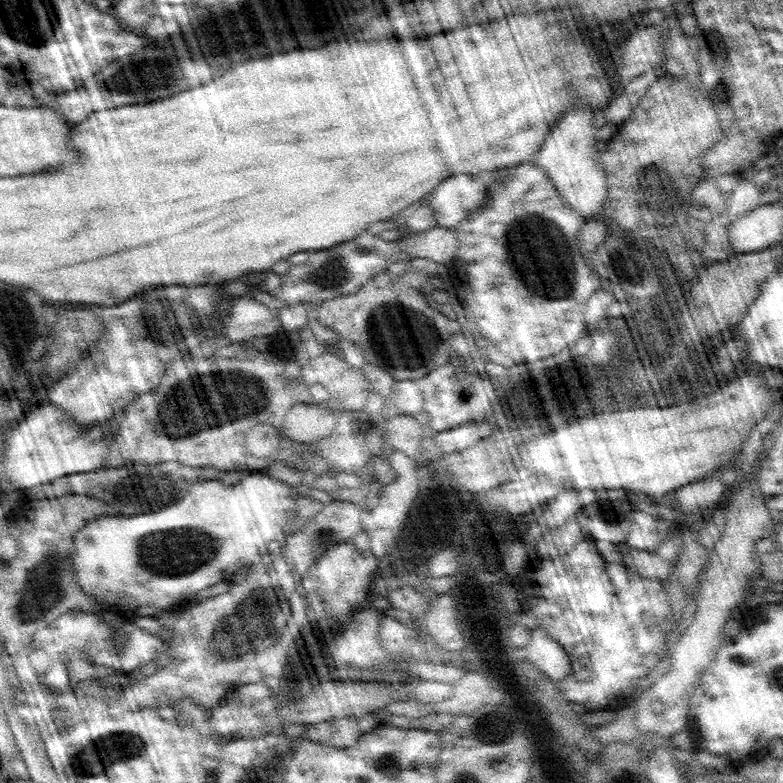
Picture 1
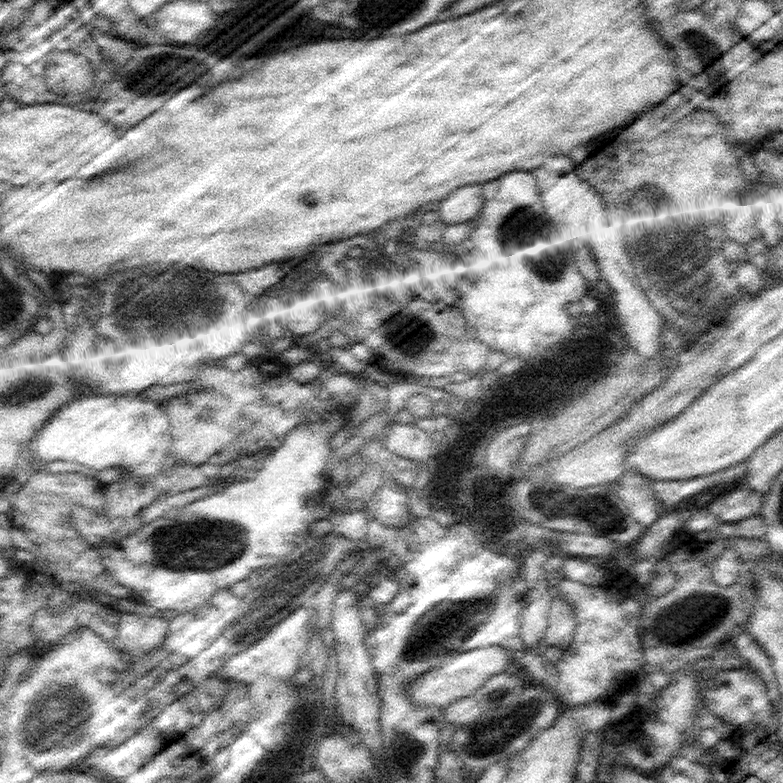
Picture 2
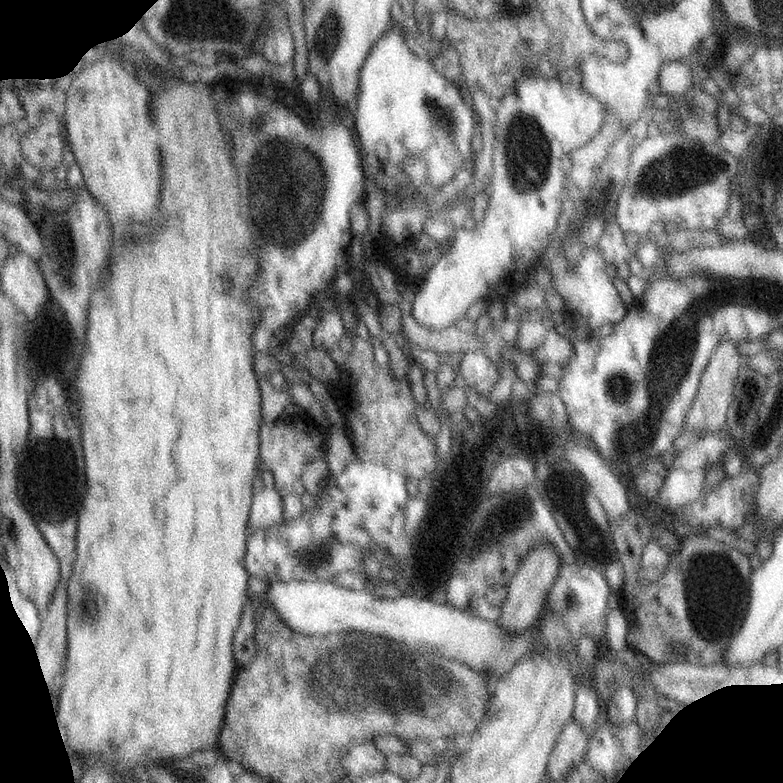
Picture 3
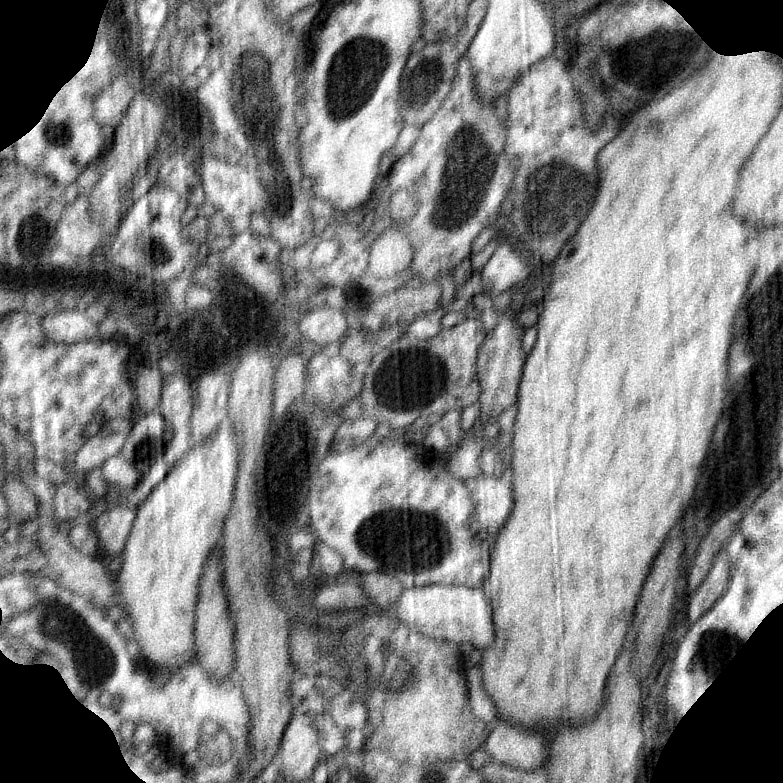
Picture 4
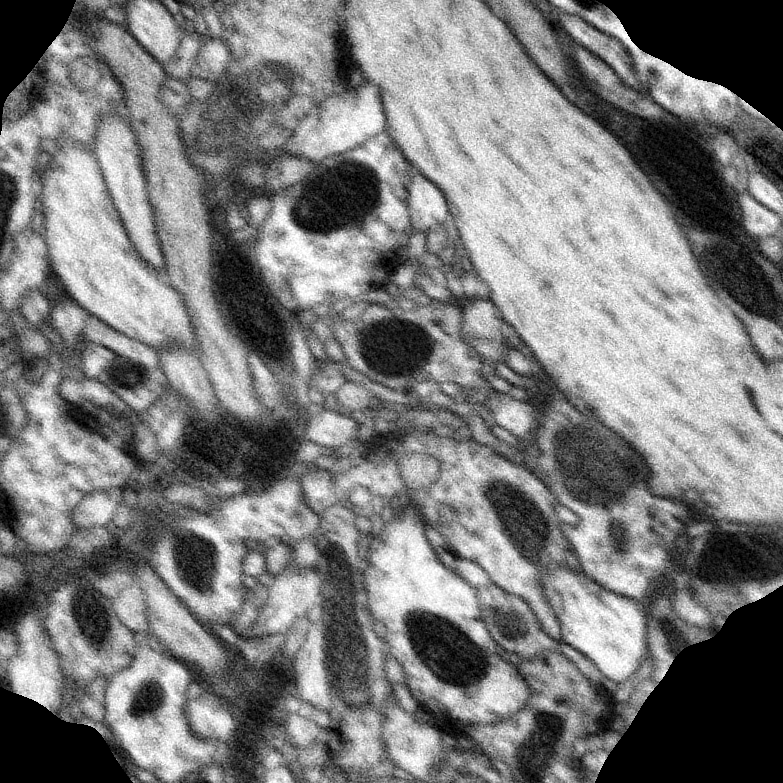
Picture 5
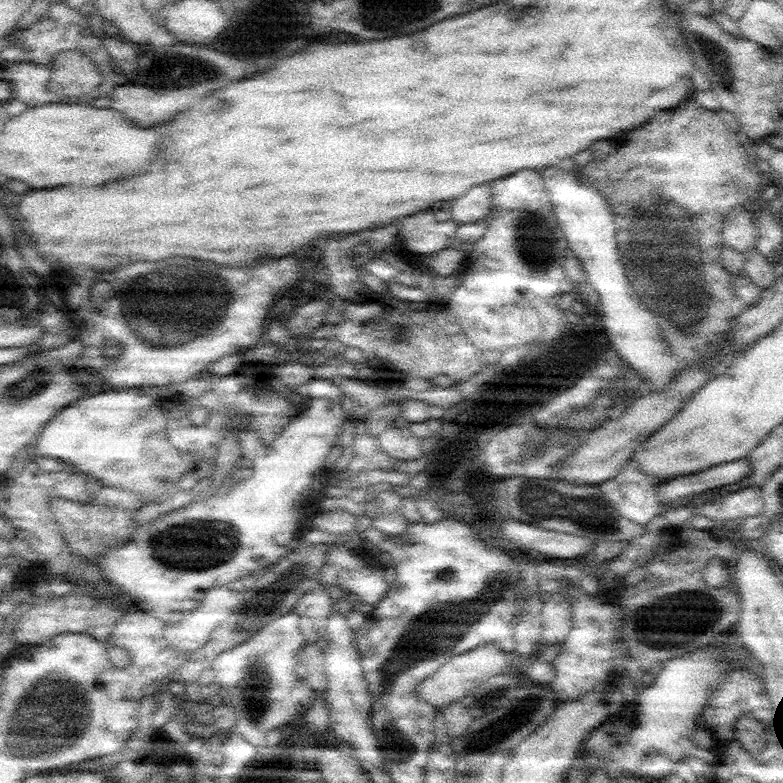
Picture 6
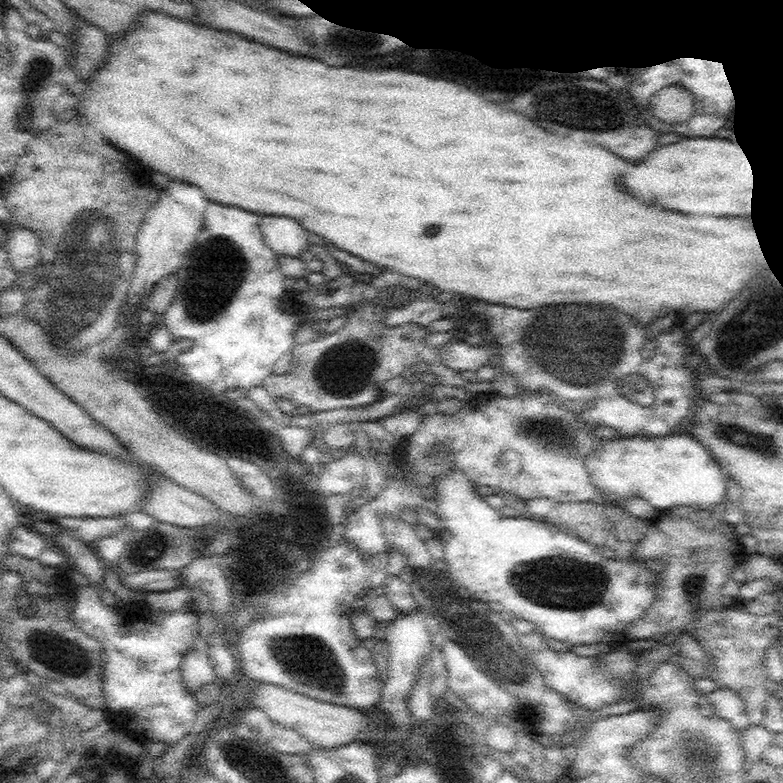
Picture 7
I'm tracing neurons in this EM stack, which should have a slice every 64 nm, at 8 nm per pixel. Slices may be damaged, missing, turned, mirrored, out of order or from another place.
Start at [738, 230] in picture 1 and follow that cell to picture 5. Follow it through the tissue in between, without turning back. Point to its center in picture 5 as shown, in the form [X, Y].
[157, 31]

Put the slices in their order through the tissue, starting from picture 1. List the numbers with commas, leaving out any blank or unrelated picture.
1, 4, 5, 7, 2, 6, 3

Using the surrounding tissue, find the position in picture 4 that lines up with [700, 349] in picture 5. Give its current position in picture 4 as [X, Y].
[697, 271]

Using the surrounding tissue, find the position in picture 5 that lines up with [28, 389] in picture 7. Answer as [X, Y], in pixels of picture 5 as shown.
[125, 178]

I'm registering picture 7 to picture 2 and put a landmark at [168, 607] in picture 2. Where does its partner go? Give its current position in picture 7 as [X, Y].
[585, 643]

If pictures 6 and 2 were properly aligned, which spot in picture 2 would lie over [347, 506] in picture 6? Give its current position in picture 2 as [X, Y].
[354, 505]

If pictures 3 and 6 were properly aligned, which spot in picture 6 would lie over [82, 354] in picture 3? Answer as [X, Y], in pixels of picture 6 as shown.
[283, 65]

